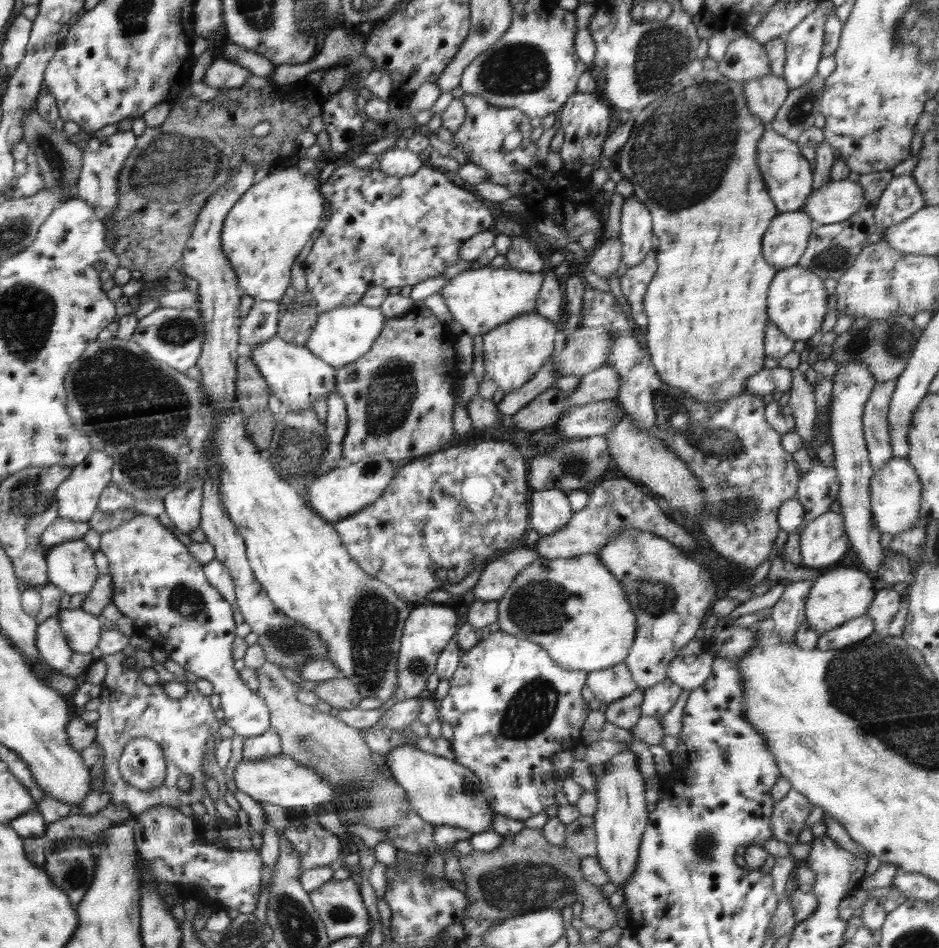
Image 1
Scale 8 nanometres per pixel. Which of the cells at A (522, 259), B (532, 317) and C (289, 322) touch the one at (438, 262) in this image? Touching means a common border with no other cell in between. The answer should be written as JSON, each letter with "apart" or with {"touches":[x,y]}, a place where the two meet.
{"A":"apart","B":"apart","C":{"touches":[315,307]}}

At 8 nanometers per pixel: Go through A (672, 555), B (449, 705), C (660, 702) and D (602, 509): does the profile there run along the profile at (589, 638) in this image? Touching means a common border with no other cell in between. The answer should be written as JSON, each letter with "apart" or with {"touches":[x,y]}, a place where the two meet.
{"A":{"touches":[626,598]},"B":{"touches":[543,649]},"C":"apart","D":{"touches":[568,557]}}

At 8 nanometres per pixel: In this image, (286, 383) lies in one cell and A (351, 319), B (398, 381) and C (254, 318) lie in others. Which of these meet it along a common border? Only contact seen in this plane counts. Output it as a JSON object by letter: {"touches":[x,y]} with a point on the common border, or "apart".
{"A":{"touches":[319,357]},"B":{"touches":[335,379]},"C":{"touches":[263,341]}}

